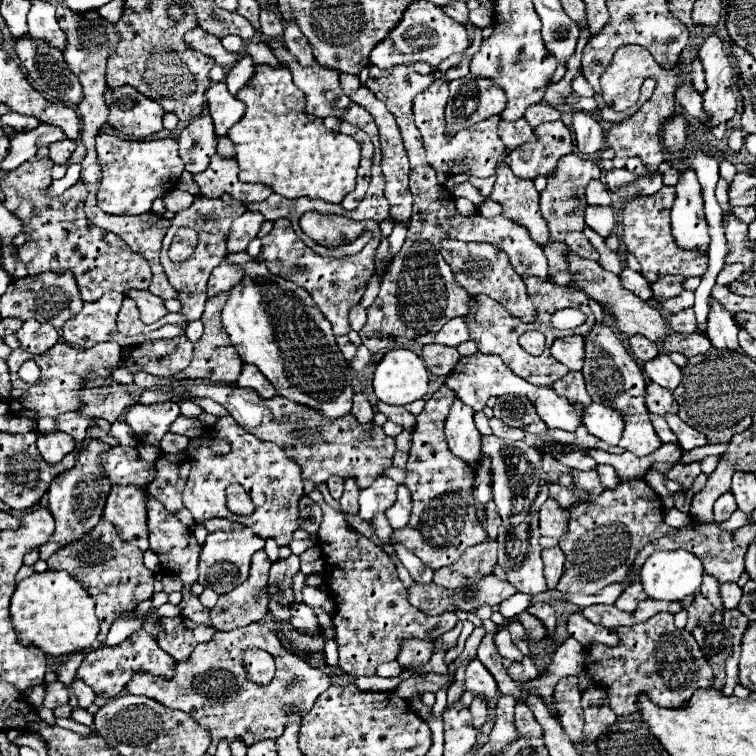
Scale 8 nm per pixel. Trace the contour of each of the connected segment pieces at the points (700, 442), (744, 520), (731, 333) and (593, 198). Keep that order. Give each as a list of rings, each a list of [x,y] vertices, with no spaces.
[[[669,414],[669,416],[665,416],[665,420],[667,420],[669,428],[677,434],[679,446],[681,446],[683,450],[691,450],[691,448],[695,448],[695,446],[705,446],[705,444],[707,444],[705,436],[703,436],[701,432],[697,432],[695,428],[687,426],[685,422],[681,422],[677,414],[673,414],[673,416]]]
[[[737,510],[737,514],[733,514],[731,518],[729,518],[729,522],[723,522],[723,524],[719,524],[723,530],[735,530],[735,528],[741,528],[741,526],[745,526],[745,524],[749,524],[751,522],[751,514],[745,514],[745,512],[741,512],[741,510]]]
[[[709,300],[711,310],[709,310],[709,340],[715,348],[729,348],[729,350],[739,350],[737,342],[737,324],[733,320],[733,314],[721,308],[717,300]]]
[[[591,180],[591,184],[587,186],[587,202],[591,206],[611,206],[611,194],[601,184],[601,180]]]

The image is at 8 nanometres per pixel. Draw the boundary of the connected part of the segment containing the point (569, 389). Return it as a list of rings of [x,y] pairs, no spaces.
[[[569,372],[569,374],[565,374],[563,378],[559,378],[553,384],[553,390],[557,394],[569,398],[573,404],[579,404],[583,408],[591,402],[591,396],[585,390],[585,380],[583,380],[581,372]]]

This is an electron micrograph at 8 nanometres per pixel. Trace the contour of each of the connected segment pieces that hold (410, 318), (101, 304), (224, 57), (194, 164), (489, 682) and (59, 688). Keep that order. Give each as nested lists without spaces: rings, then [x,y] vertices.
[[[369,66],[369,80],[365,86],[377,94],[381,102],[387,104],[389,112],[395,116],[397,126],[401,130],[401,138],[411,162],[411,194],[415,198],[413,204],[413,220],[407,230],[407,242],[403,244],[399,256],[389,262],[385,278],[379,288],[379,296],[367,308],[367,324],[359,330],[361,342],[373,350],[371,354],[385,348],[401,348],[407,346],[415,336],[437,332],[445,322],[457,316],[465,316],[469,312],[469,294],[457,284],[453,274],[437,272],[437,266],[429,266],[429,256],[439,252],[443,238],[461,238],[465,242],[491,242],[497,248],[505,250],[511,258],[511,264],[517,274],[541,276],[547,278],[547,258],[543,248],[535,244],[527,232],[527,228],[513,224],[505,216],[483,218],[477,214],[475,218],[459,216],[451,194],[437,182],[433,168],[425,160],[425,150],[421,142],[421,134],[413,122],[411,100],[415,94],[423,92],[435,78],[417,74],[411,66],[397,66],[389,70],[381,70],[377,66]]]
[[[107,292],[95,302],[85,302],[83,310],[73,320],[65,322],[63,338],[77,348],[91,348],[107,341],[133,346],[135,338],[119,336],[117,332],[117,313],[124,297],[120,292]]]
[[[195,28],[195,30],[189,30],[185,34],[185,44],[209,58],[213,58],[219,66],[233,66],[237,62],[237,54],[233,52],[227,52],[221,44],[219,38],[207,34],[205,30],[201,28]]]
[[[199,116],[179,136],[179,152],[185,170],[197,174],[207,168],[209,158],[215,154],[217,136],[213,132],[213,120],[209,116]]]
[[[473,658],[467,666],[467,690],[471,690],[475,696],[485,698],[487,702],[493,702],[499,696],[497,682],[477,658]]]
[[[45,682],[45,700],[43,700],[43,706],[47,706],[49,710],[55,710],[57,706],[63,706],[67,702],[69,702],[67,686],[63,686],[61,682]]]

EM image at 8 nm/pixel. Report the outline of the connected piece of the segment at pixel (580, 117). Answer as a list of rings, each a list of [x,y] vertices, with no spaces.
[[[575,110],[573,112],[573,132],[577,138],[577,150],[583,154],[595,154],[605,148],[605,130],[593,120],[591,114]]]

